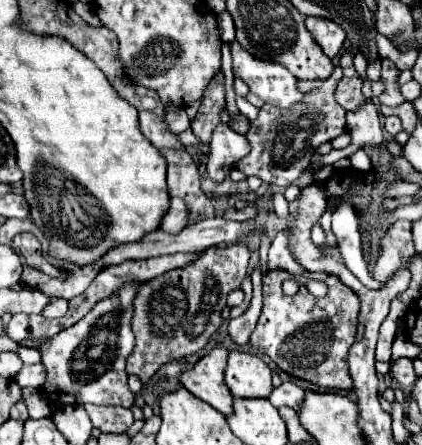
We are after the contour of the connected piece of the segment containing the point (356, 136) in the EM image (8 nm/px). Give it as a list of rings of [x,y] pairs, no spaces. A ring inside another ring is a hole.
[[[373,103],[369,107],[361,107],[361,111],[349,111],[347,113],[347,129],[351,133],[351,145],[339,151],[331,151],[325,155],[325,161],[313,161],[311,171],[319,171],[327,165],[333,165],[335,161],[349,157],[353,151],[367,147],[367,145],[385,145],[393,157],[403,157],[403,147],[395,139],[387,139],[379,125],[379,113]]]

